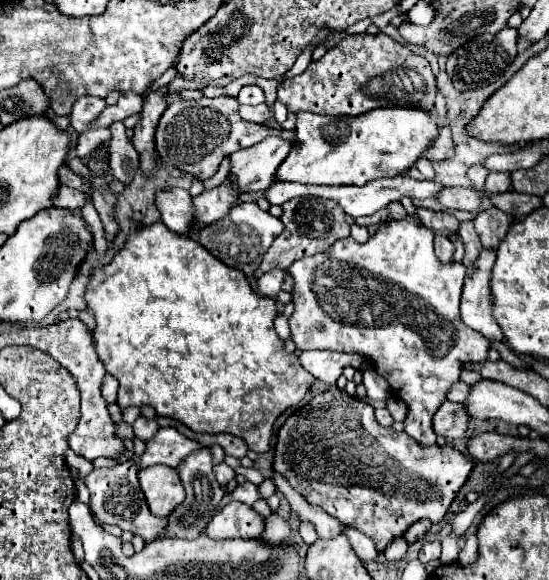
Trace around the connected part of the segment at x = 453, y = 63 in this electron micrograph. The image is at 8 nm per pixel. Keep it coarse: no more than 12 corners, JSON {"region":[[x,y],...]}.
{"region":[[516,28],[482,34],[446,62],[458,90],[496,82],[518,56]]}

